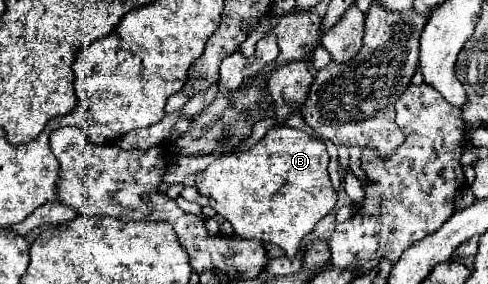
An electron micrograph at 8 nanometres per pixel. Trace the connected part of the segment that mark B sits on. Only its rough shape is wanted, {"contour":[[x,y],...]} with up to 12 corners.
{"contour":[[278,125],[194,181],[294,257],[338,201],[324,141]]}

